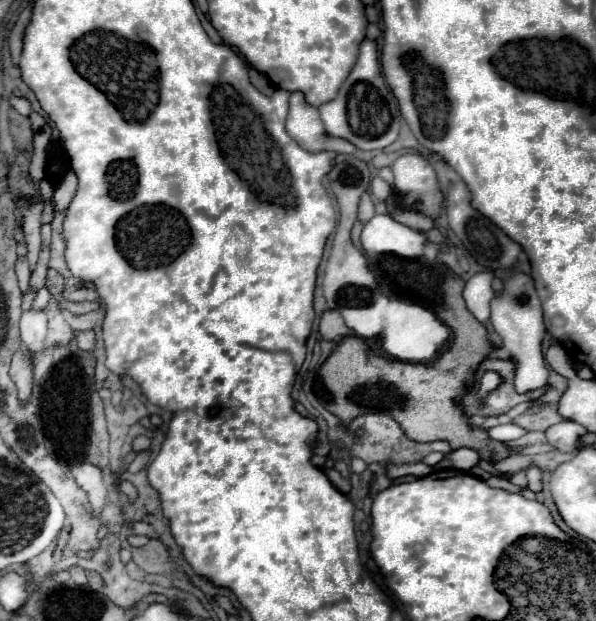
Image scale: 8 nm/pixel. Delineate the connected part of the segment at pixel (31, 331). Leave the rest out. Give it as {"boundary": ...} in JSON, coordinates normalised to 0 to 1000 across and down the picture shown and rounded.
{"boundary":[[[64,498],[40,501],[34,514],[34,543],[37,543],[37,559],[47,562],[54,572],[64,572],[74,562],[77,504]]]}

